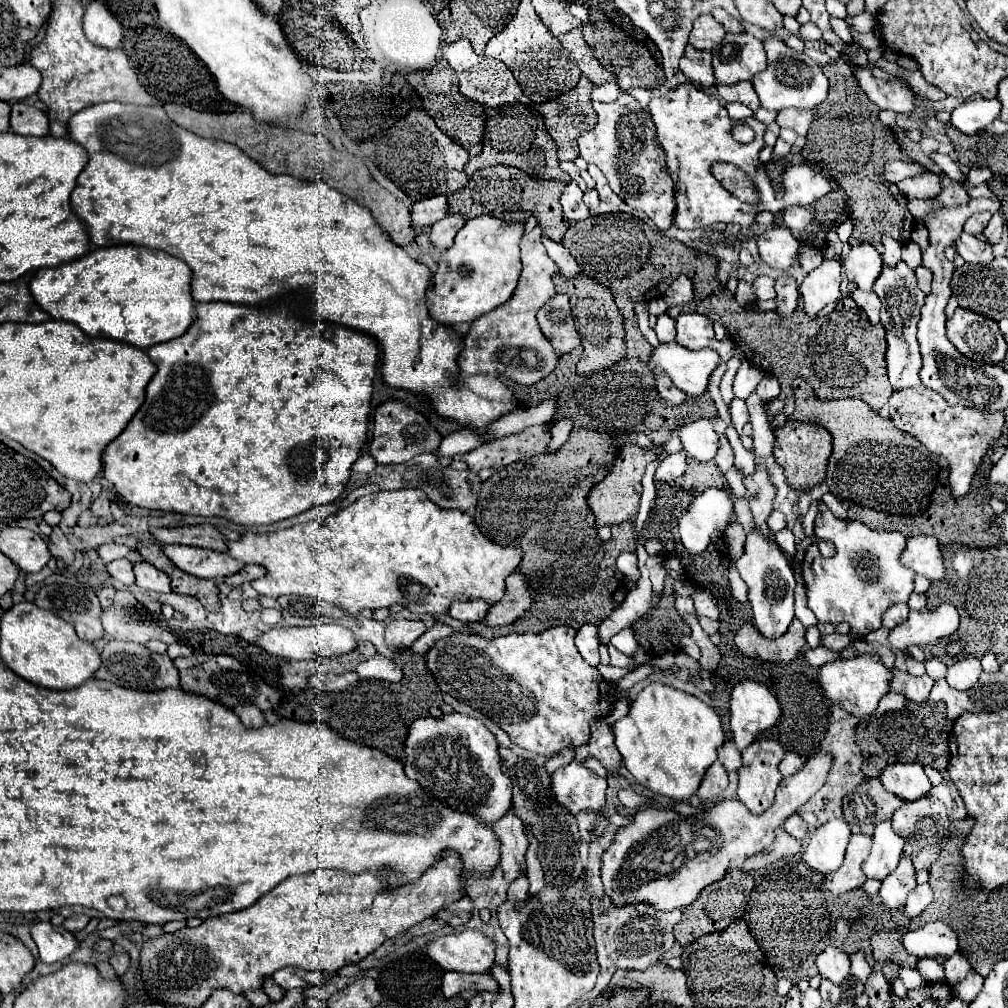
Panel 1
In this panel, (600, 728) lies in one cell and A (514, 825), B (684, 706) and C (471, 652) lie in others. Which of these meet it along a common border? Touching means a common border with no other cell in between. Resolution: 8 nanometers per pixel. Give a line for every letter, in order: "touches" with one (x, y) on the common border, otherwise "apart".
A: apart
B: touches (616, 746)
C: touches (590, 733)

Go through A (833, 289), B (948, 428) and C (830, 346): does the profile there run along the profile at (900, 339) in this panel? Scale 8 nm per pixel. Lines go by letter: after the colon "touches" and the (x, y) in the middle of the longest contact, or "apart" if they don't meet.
A: apart
B: touches (907, 388)
C: touches (884, 356)

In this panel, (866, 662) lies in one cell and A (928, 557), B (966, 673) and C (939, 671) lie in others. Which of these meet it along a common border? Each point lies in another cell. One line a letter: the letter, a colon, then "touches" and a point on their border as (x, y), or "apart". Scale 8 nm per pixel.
A: apart
B: apart
C: apart

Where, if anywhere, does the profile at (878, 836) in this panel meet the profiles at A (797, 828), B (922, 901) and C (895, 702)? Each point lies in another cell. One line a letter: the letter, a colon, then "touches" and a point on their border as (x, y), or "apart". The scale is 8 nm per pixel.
A: apart
B: apart
C: apart

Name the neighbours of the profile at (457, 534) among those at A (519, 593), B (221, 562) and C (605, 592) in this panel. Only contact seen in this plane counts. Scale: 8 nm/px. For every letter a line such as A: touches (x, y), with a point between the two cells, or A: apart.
A: touches (504, 588)
B: touches (235, 558)
C: touches (497, 543)

